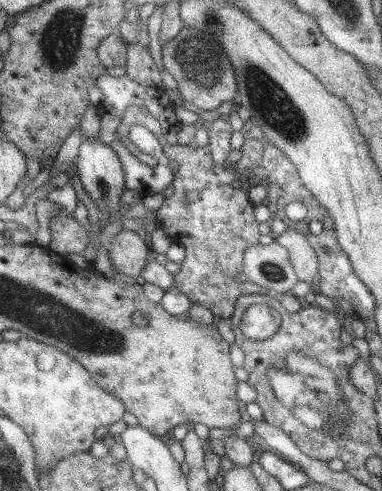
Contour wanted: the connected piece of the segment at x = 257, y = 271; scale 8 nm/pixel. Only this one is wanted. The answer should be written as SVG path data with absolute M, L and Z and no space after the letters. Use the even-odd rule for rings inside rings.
M271 242L267 245L257 243L249 245L243 253L243 273L245 281L255 283L263 288L288 293L297 281L296 272L289 260L289 253L284 246L278 242Z

